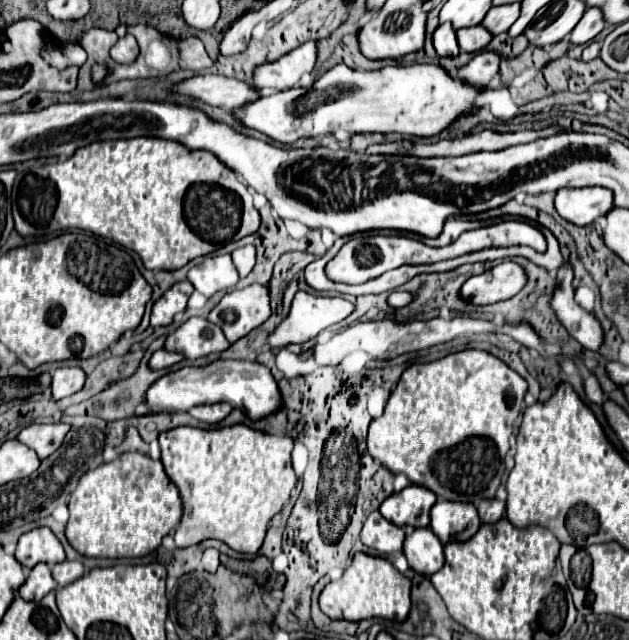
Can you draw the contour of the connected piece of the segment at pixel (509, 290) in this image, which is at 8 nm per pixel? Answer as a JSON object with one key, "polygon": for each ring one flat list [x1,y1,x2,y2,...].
{"polygon":[[502,262,484,274,472,276,460,288,460,296,476,306,508,300,522,290,526,282,524,270,514,262]]}

